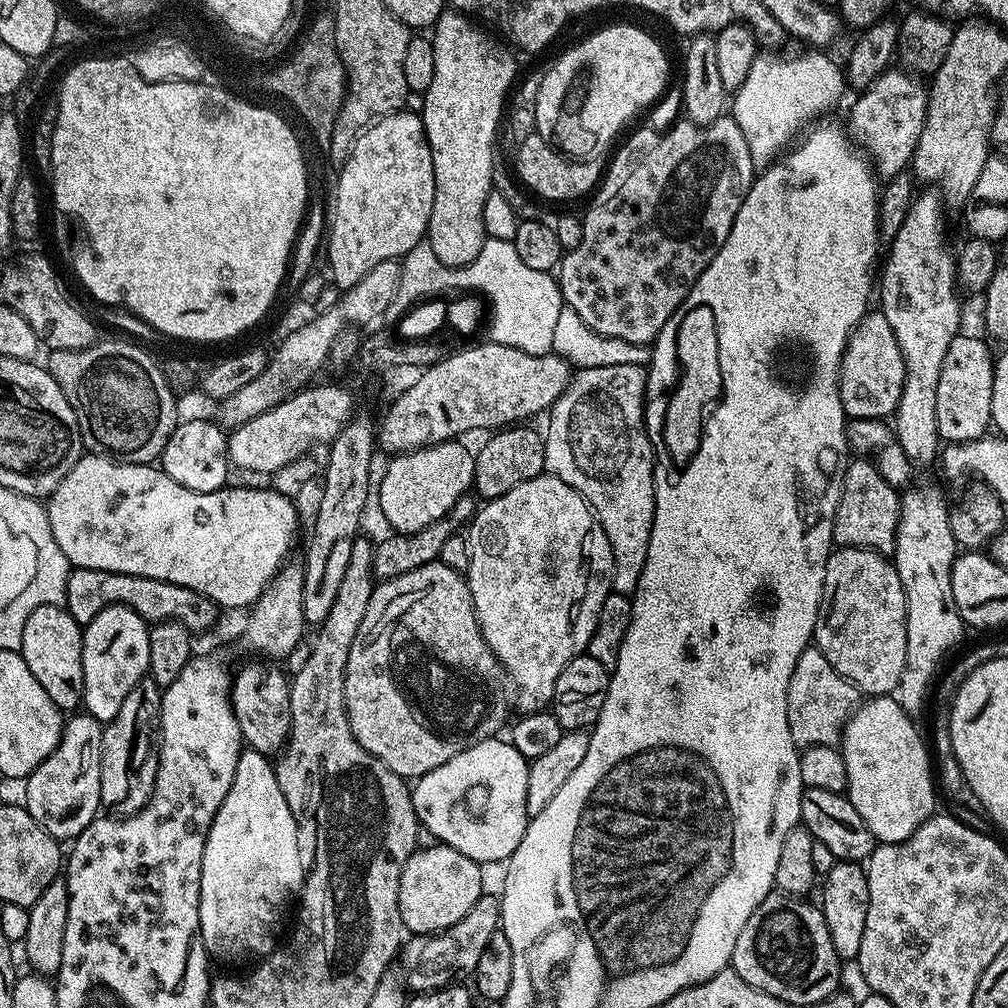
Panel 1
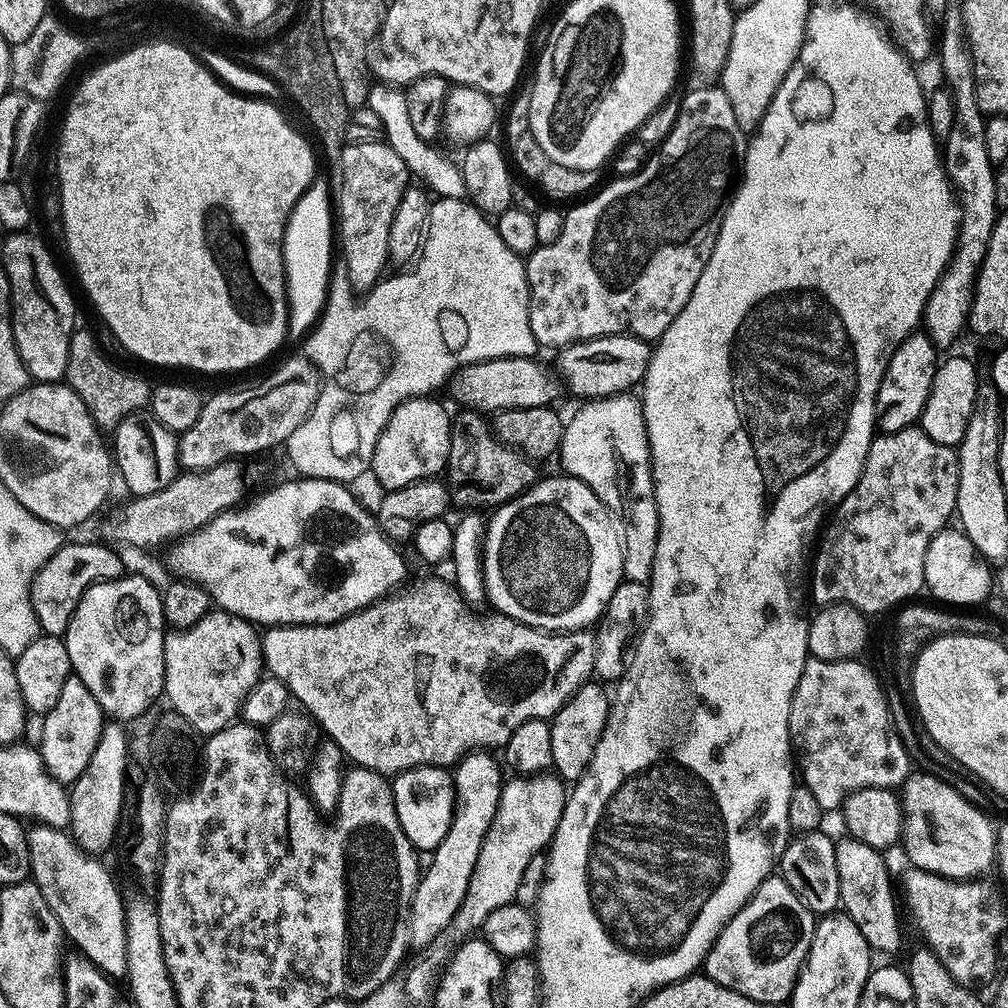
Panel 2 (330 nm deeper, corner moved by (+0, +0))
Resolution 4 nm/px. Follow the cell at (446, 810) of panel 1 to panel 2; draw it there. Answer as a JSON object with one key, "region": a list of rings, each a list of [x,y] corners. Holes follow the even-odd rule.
{"region":[[[410,768],[407,772],[399,773],[391,781],[392,797],[396,813],[400,815],[402,830],[408,833],[408,840],[412,847],[424,850],[428,844],[435,848],[440,845],[440,840],[452,825],[453,813],[458,803],[456,785],[450,782],[450,776],[444,768]]]}

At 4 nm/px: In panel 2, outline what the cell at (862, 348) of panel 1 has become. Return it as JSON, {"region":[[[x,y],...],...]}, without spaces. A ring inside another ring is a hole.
{"region":[[[913,334],[894,350],[884,370],[884,377],[876,391],[875,427],[881,433],[897,432],[903,428],[913,427],[919,421],[934,382],[938,349],[926,334]]]}

